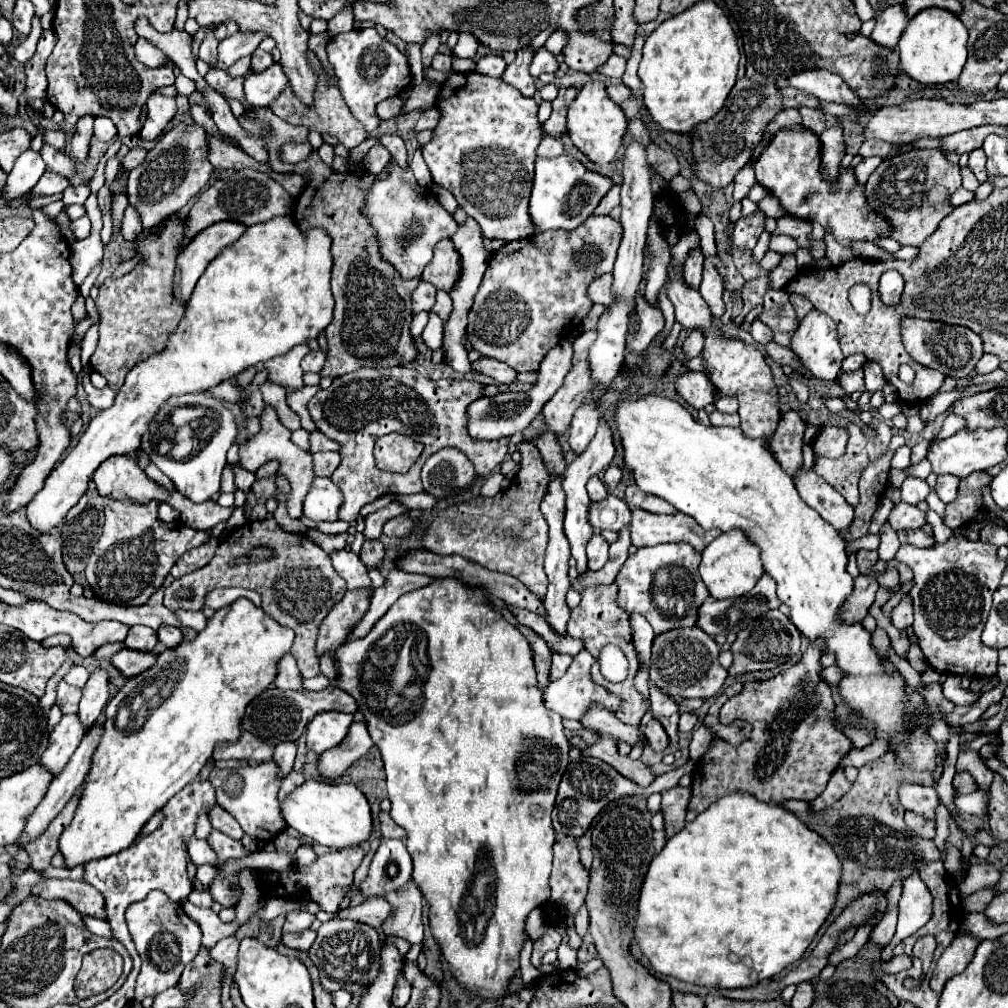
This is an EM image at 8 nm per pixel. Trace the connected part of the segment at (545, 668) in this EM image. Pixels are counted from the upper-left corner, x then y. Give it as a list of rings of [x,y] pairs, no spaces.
[[[517,625],[517,629],[529,639],[529,645],[533,649],[533,661],[535,661],[535,671],[537,671],[537,685],[545,689],[549,685],[549,665],[551,665],[551,651],[545,643],[543,637],[539,637],[533,629],[525,625]]]

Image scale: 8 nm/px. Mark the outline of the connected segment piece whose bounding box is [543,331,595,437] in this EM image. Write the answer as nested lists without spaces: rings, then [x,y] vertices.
[[[585,331],[573,341],[573,361],[563,381],[563,387],[545,403],[543,409],[545,427],[557,437],[561,437],[567,431],[575,409],[589,393],[591,377],[589,377],[589,365],[585,361],[585,353],[589,345],[593,345],[593,341],[595,341],[595,331]]]

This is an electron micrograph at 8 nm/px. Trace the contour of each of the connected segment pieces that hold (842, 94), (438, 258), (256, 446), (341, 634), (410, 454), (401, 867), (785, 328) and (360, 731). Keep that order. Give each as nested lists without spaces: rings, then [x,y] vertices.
[[[805,69],[801,73],[791,75],[787,81],[791,87],[811,93],[821,101],[847,103],[847,105],[861,103],[859,97],[845,85],[845,81],[827,69]]]
[[[441,239],[435,245],[435,255],[423,271],[423,279],[435,289],[451,293],[455,283],[461,277],[461,257],[451,239]]]
[[[267,405],[265,411],[263,411],[263,415],[261,415],[261,431],[259,431],[259,435],[255,435],[255,437],[251,437],[247,443],[241,443],[241,445],[239,445],[239,457],[241,457],[241,465],[243,465],[245,469],[249,469],[249,471],[257,471],[263,463],[267,463],[267,461],[271,461],[271,459],[277,459],[277,461],[281,463],[281,465],[279,465],[279,471],[281,471],[281,473],[289,479],[289,483],[291,483],[291,495],[289,495],[289,501],[287,501],[287,511],[289,511],[289,515],[291,515],[293,519],[301,519],[301,515],[303,515],[303,499],[305,499],[305,495],[307,495],[309,489],[311,489],[311,481],[313,481],[315,473],[313,473],[311,453],[307,453],[307,451],[299,449],[297,445],[293,445],[289,437],[291,437],[291,431],[285,429],[285,427],[279,423],[275,411]]]
[[[347,591],[345,597],[329,611],[329,615],[323,619],[317,635],[317,657],[329,655],[333,663],[337,663],[335,651],[349,639],[351,631],[355,629],[357,621],[367,613],[369,609],[369,593],[353,593]]]
[[[389,433],[375,443],[375,463],[381,471],[407,473],[413,457],[421,455],[421,441],[401,433]]]
[[[381,839],[367,879],[357,891],[359,897],[383,897],[391,889],[401,889],[411,879],[411,857],[401,839]]]
[[[785,289],[767,291],[765,313],[759,315],[759,321],[763,321],[775,333],[775,343],[789,347],[789,337],[793,337],[799,323]]]
[[[353,721],[349,727],[347,737],[333,749],[325,751],[319,757],[319,773],[323,779],[343,775],[345,769],[351,767],[353,761],[357,761],[361,755],[365,755],[373,747],[373,741],[367,731],[365,721]]]

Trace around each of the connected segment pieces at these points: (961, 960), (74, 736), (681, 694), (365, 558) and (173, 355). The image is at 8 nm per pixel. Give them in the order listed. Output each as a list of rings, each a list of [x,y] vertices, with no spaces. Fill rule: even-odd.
[[[959,933],[959,935],[951,941],[951,945],[943,951],[943,955],[939,957],[935,965],[935,971],[931,977],[931,989],[935,993],[939,993],[951,977],[965,971],[971,957],[975,955],[979,939],[969,933]],[[959,935],[965,935],[965,937],[959,937]]]
[[[63,715],[63,719],[49,737],[49,747],[41,755],[41,767],[45,767],[53,777],[57,777],[79,747],[83,735],[85,731],[81,729],[77,715]]]
[[[679,627],[655,635],[651,647],[649,679],[671,697],[679,699],[709,699],[713,697],[727,679],[727,669],[719,663],[719,645],[699,627]]]
[[[365,541],[363,547],[361,547],[361,561],[365,563],[365,567],[369,569],[375,569],[381,565],[383,557],[385,557],[385,549],[383,549],[383,543],[381,541]]]
[[[273,217],[265,223],[257,223],[249,227],[233,245],[225,247],[197,281],[185,315],[177,331],[169,337],[169,347],[131,369],[125,385],[117,393],[115,403],[91,419],[87,431],[81,433],[77,447],[73,447],[69,455],[51,471],[45,487],[27,505],[27,519],[31,527],[35,527],[39,533],[51,533],[51,529],[59,527],[69,509],[87,491],[89,479],[105,459],[113,455],[135,453],[139,449],[143,433],[149,429],[149,423],[153,421],[157,409],[169,397],[207,391],[209,387],[217,385],[217,381],[233,379],[251,365],[265,363],[277,355],[285,355],[293,345],[305,343],[305,339],[309,337],[315,339],[333,317],[333,295],[329,287],[333,257],[329,249],[331,241],[323,229],[309,229],[301,233],[291,217]]]

